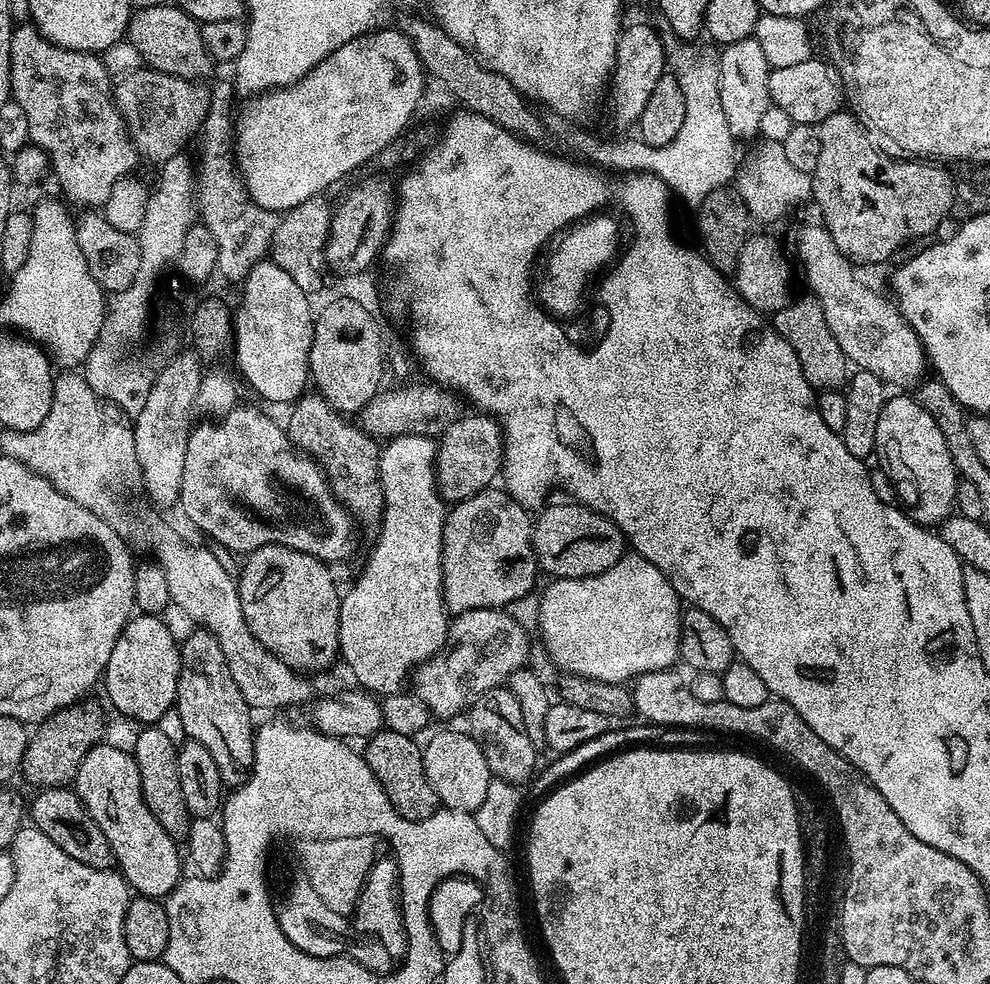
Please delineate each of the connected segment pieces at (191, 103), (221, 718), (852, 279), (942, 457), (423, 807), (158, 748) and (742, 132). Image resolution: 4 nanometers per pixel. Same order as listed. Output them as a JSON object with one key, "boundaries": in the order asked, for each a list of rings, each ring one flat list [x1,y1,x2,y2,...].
{"boundaries":[[[132,72,114,88,116,109,122,114,136,151,148,160,163,162,181,155,192,135,204,127,210,92,203,83,171,76,165,72]],[[196,630,180,644,180,677,176,691,174,711,182,718,182,726,187,739,198,742,210,750,214,758,214,766,218,766,218,774,229,789,239,788,252,773,254,762,254,723,253,709,248,707,246,698,242,698,242,690,238,690,238,682,234,682,230,674,230,666,226,662,226,654,222,654,222,646,218,646,218,638,212,632]],[[820,222,802,225,796,236,796,256,804,267,809,293,822,306,826,326,838,338,849,362,857,369,873,372,885,385,893,384,893,389,915,389,926,376,926,357,918,334,887,295,879,296,856,277,857,269,834,246,830,230]],[[908,394,887,397,878,419,876,448,884,455,883,467,896,482,909,484,916,491,910,515,917,524,940,526,953,515,958,473,946,450,942,430,915,398]],[[381,730,367,737,365,744,368,745,362,748,365,762,374,770,378,782,382,782,394,810,407,820,425,820,442,807,438,794,434,794,434,786,426,778,424,754,421,745,416,743,406,734]],[[158,726,141,727,137,745,130,751,136,759,138,778,142,786,142,798,150,806,150,814,162,822,162,830,177,842,188,839,193,817,186,810,186,798,182,798,182,778,178,778,177,741,166,738]],[[754,38,725,44,719,57,720,77,718,78,719,97,722,98,723,113,726,114,730,134,743,142,760,132,768,110,773,107,771,92,768,89,770,67,763,56,762,46]]]}

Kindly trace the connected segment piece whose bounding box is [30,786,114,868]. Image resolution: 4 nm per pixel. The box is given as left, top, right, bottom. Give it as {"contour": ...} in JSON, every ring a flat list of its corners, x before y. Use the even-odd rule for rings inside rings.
{"contour":[[71,787,45,788,37,791,37,796,30,800,30,816,32,812,31,827,42,830,54,846,66,850,70,858,78,858,78,862,86,862,86,866,95,868,112,868,114,857,110,846,106,842,106,834,98,830,98,822,90,818,86,806]]}

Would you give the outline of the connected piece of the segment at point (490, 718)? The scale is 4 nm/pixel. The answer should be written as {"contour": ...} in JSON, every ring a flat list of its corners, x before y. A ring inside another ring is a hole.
{"contour":[[507,686,486,690,486,694,482,694,482,698,478,698,478,702,474,702,467,713,467,731,478,742,482,754,486,754,486,766,490,766,495,779,513,782,526,779,527,781,537,771,538,748,530,742,530,734,526,734,524,723,520,721,521,714,522,706,518,704,518,698]]}

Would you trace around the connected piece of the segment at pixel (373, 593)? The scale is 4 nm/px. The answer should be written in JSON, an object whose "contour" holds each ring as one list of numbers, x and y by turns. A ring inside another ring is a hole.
{"contour":[[394,436,391,440,387,441,381,447,380,450,380,481,382,482,382,494,384,495,384,516,379,522,378,531,380,531,380,537,376,540,376,545,372,548,372,553,368,556,368,561,364,564,364,569,360,572,360,577,352,584,352,589,349,592,343,593,340,601,340,651,339,655,342,660,348,663,348,668,352,671,352,676,357,680,361,689,367,690,373,694,379,694,381,697,391,696,393,692,399,692,405,687,404,683,409,683,410,677,413,675,415,669,419,668,425,660,429,660,432,656,436,655,437,652,441,651,449,643,450,640,450,613,448,607,444,605,444,583,442,582,442,534,444,533,444,520,448,517,448,508,446,507,446,501,440,494,439,487,436,482,436,446,437,441,431,436]]}

